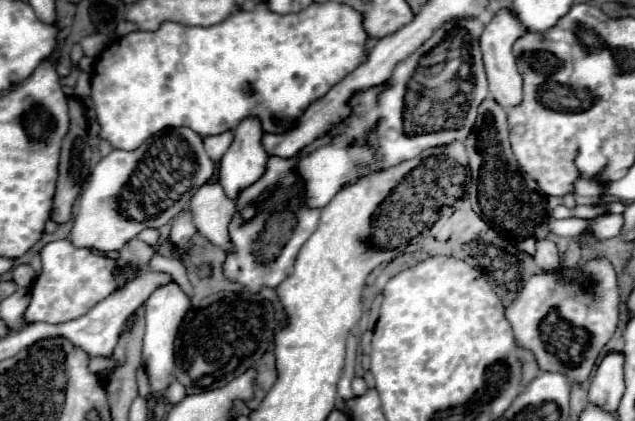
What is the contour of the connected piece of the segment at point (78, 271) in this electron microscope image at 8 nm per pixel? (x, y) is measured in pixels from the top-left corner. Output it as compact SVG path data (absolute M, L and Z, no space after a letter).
M70 240L50 242L42 248L42 274L32 286L32 302L28 306L28 322L62 324L86 314L96 302L104 300L116 290L116 278L112 278L112 258L98 256L92 250L76 248Z

